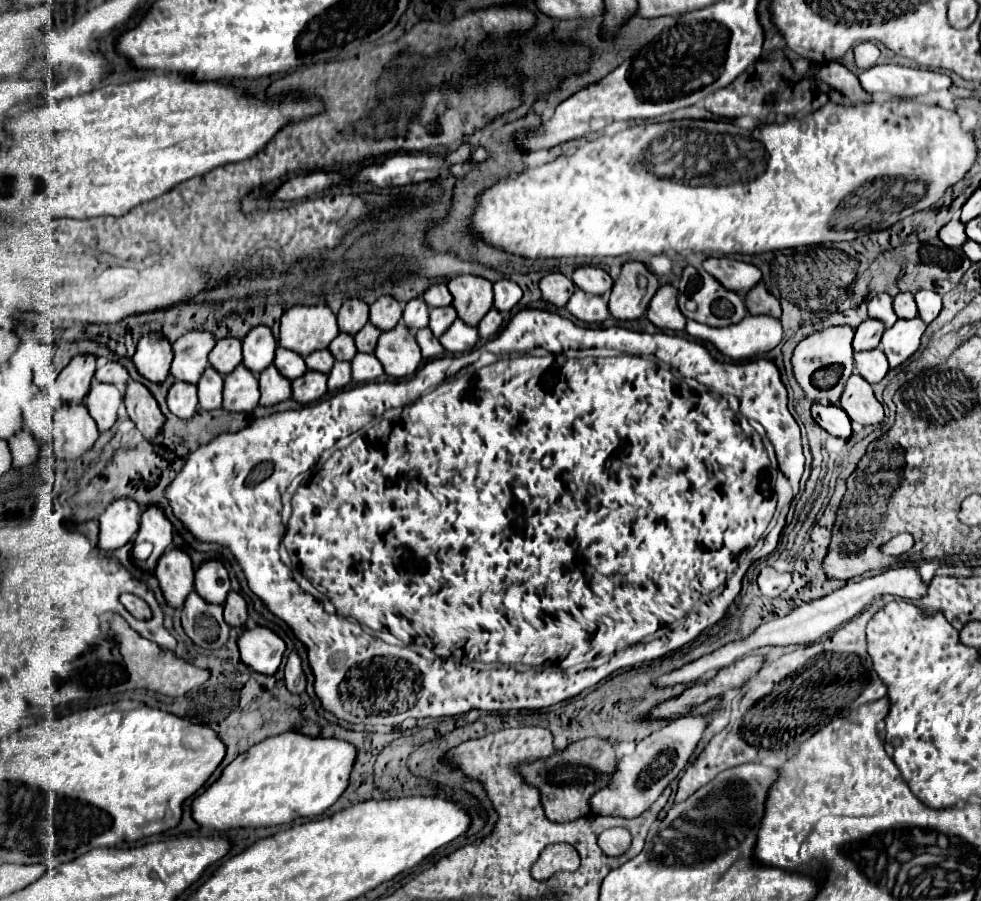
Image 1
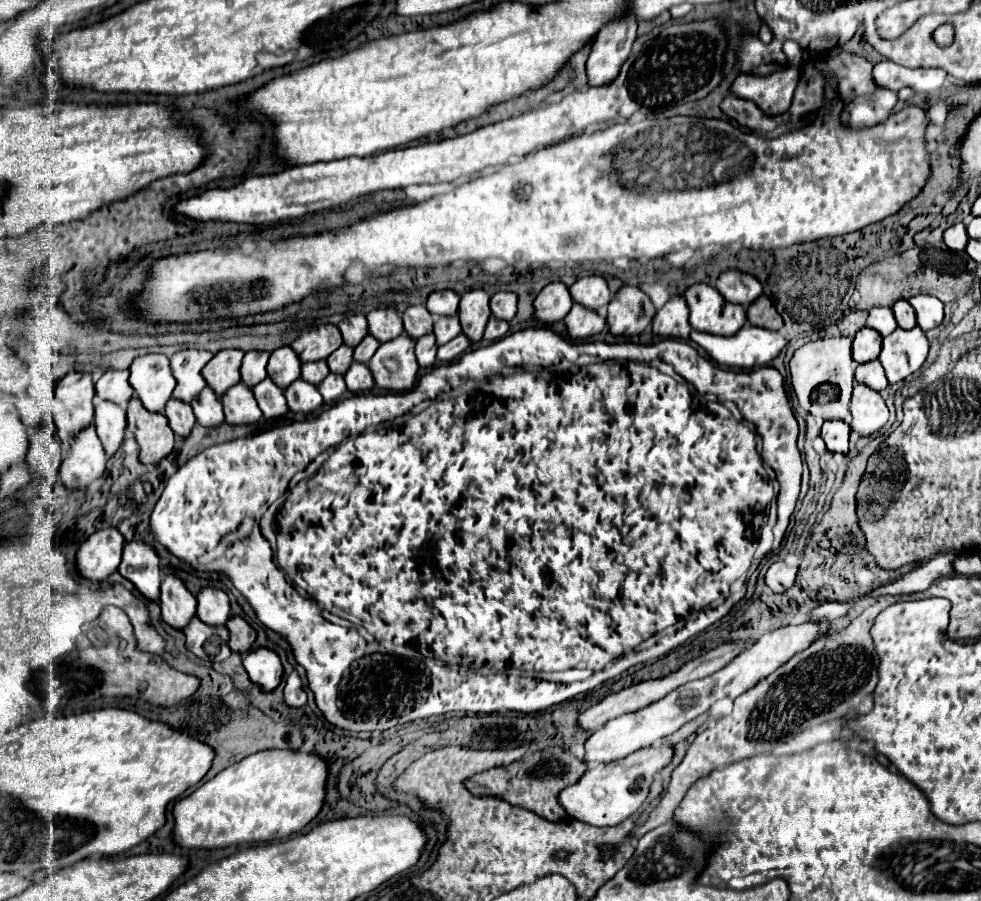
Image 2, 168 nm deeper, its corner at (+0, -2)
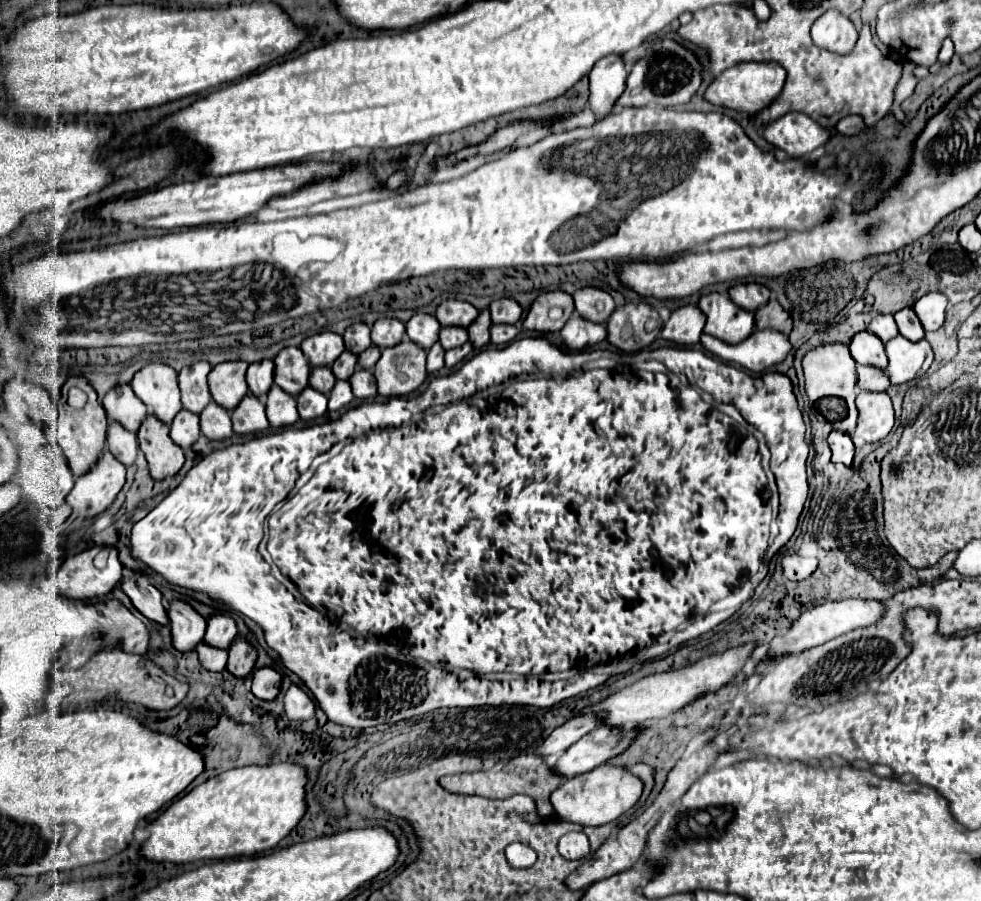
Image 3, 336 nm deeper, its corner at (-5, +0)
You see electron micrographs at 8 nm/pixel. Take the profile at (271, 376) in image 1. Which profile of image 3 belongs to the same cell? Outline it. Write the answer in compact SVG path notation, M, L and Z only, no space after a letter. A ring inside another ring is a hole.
M273 384L271 390L267 392L267 418L273 428L291 426L299 418L295 398L281 390L277 384Z

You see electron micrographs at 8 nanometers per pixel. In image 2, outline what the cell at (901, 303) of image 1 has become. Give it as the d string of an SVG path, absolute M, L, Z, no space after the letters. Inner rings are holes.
M900 300L892 306L892 312L894 312L894 318L896 318L896 324L904 330L910 330L916 326L916 314L914 314L914 308L906 302L906 300Z

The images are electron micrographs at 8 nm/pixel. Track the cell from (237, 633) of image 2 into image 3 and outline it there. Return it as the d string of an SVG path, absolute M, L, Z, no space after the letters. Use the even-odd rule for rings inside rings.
M237 636L231 646L229 646L229 662L227 662L227 670L233 674L233 676L239 676L239 678L245 678L253 672L253 666L255 666L255 660L257 660L257 650L243 638L243 636Z

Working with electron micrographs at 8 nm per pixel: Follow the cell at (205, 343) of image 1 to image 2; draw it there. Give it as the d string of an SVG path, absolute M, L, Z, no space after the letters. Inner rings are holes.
M182 350L170 358L170 366L176 378L174 398L190 404L206 386L200 370L210 362L212 354L206 350Z

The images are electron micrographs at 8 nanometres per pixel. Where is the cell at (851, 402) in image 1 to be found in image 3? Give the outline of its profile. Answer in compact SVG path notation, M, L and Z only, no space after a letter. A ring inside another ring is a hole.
M859 392L857 410L859 420L855 434L861 436L865 442L883 440L891 432L895 416L887 392Z

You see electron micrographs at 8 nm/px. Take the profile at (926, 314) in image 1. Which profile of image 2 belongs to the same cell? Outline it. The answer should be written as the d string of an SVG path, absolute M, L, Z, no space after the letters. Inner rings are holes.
M920 294L920 296L914 296L908 300L916 312L916 320L918 320L918 326L928 332L936 326L942 324L942 318L944 318L944 304L934 298L934 296L928 296L928 294Z

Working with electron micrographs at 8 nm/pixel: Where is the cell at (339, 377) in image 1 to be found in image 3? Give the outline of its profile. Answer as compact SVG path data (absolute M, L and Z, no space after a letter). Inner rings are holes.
M337 380L333 390L329 392L329 410L341 410L345 406L349 406L353 400L353 392L351 392L351 384L347 380Z

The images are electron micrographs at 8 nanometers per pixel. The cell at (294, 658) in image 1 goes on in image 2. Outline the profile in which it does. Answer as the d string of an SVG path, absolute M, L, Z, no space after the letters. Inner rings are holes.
M292 672L284 686L284 702L290 708L304 708L306 706L306 692L302 690L302 682L298 678L298 672Z

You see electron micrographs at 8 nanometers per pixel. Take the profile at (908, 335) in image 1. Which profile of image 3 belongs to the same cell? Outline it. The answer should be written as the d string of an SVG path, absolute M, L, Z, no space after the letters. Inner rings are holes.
M899 334L885 344L885 350L889 356L887 374L891 384L903 384L915 380L919 372L923 370L925 374L933 362L931 344L925 338L919 342L911 342Z

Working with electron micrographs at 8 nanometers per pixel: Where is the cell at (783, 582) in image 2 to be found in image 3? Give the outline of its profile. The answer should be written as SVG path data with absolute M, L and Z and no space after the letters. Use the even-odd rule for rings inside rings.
M787 554L781 560L781 566L783 566L783 576L787 580L803 580L815 572L817 558L801 558L797 554Z

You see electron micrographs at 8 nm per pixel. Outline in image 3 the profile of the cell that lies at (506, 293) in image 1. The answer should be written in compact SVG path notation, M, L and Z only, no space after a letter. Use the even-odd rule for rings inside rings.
M499 298L491 302L489 312L493 324L515 324L521 316L521 306L513 298Z

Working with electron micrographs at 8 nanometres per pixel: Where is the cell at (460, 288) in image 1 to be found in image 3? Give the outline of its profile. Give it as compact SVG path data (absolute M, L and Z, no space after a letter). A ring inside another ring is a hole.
M481 310L479 316L473 320L473 324L467 328L469 332L469 342L475 348L483 348L489 344L489 328L491 328L491 318L489 318L489 310Z

